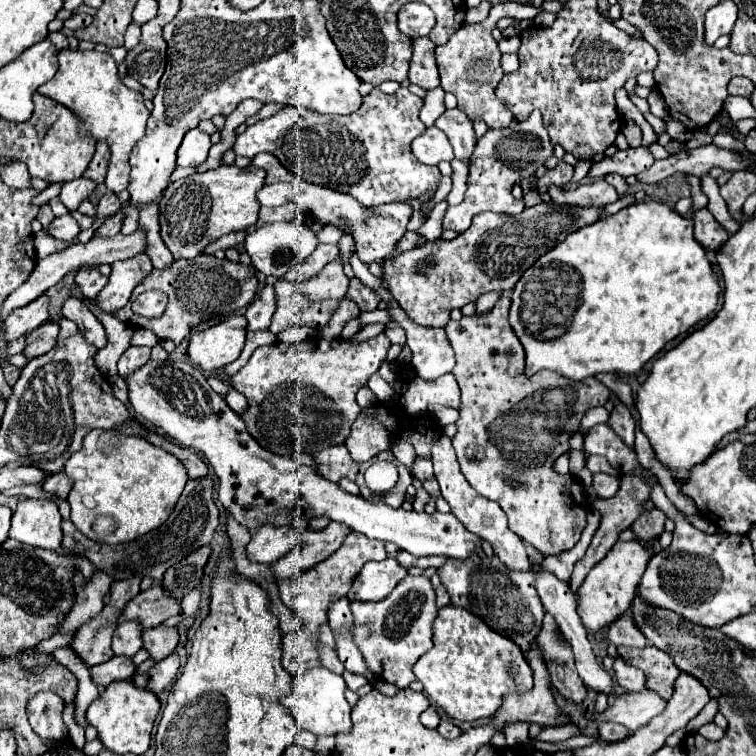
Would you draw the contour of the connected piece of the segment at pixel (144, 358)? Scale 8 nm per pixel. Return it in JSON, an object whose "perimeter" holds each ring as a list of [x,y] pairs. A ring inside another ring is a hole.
{"perimeter":[[[130,347],[118,361],[118,371],[126,379],[150,361],[150,347]]]}

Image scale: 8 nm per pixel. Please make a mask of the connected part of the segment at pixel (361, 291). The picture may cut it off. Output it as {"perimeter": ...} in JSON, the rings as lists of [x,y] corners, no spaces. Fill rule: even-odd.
{"perimeter":[[[356,277],[350,279],[347,298],[354,301],[361,312],[373,311],[378,308],[380,298],[368,287],[362,285]]]}

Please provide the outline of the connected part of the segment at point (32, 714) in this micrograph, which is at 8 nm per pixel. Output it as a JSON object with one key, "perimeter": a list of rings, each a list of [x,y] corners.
{"perimeter":[[[38,693],[30,699],[28,705],[28,721],[32,729],[46,739],[68,739],[68,729],[62,721],[64,701],[56,693]]]}

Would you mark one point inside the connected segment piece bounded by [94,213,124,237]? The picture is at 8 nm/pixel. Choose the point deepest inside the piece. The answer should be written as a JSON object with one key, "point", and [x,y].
{"point":[111,226]}

